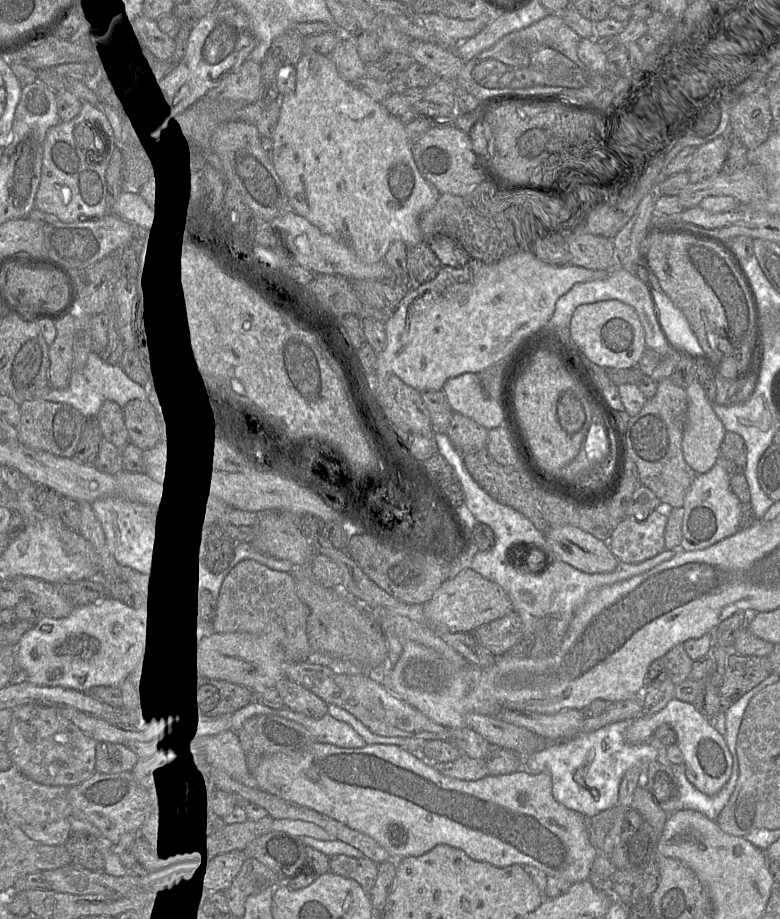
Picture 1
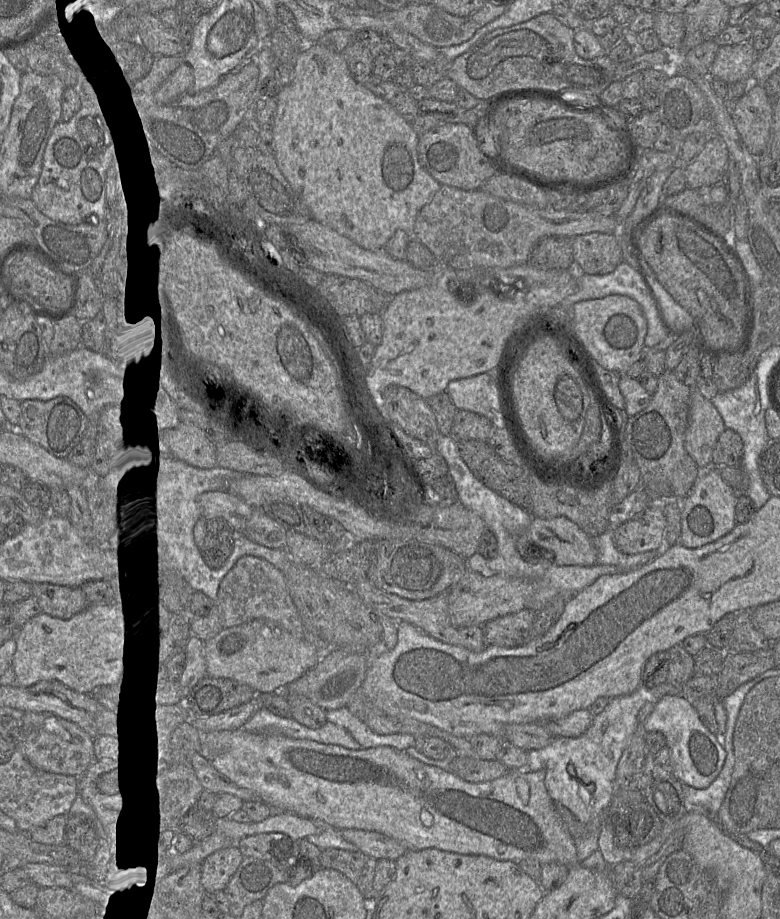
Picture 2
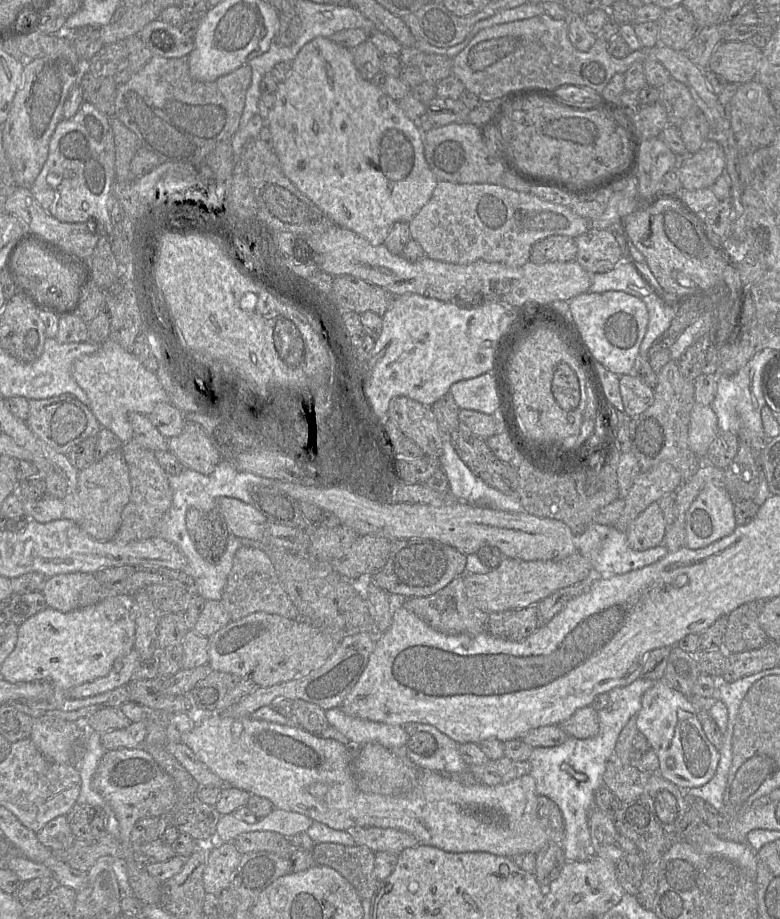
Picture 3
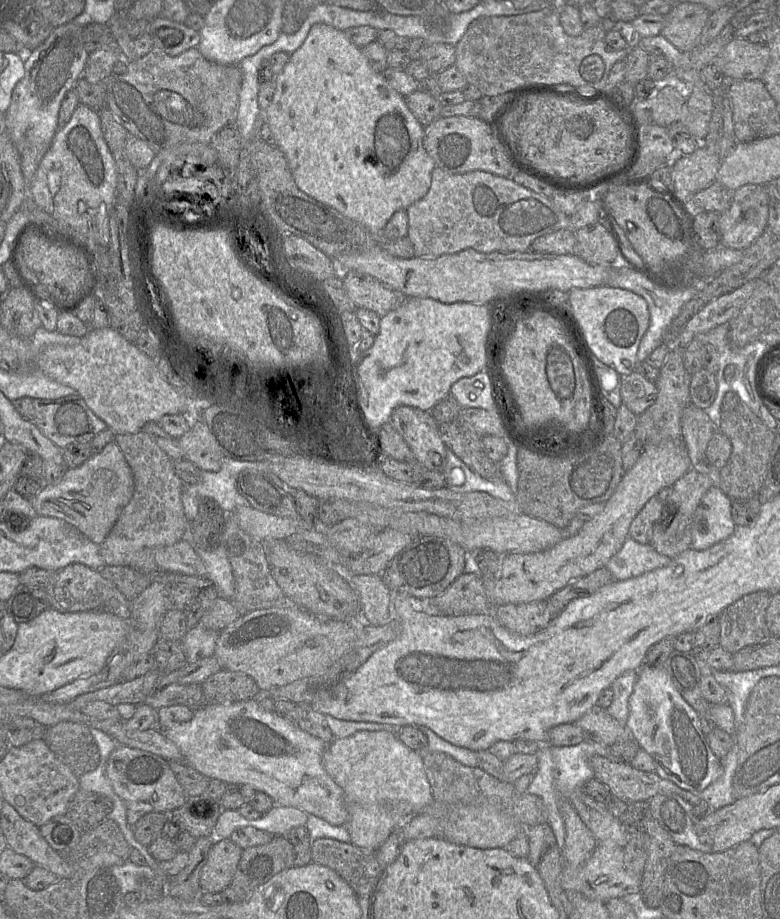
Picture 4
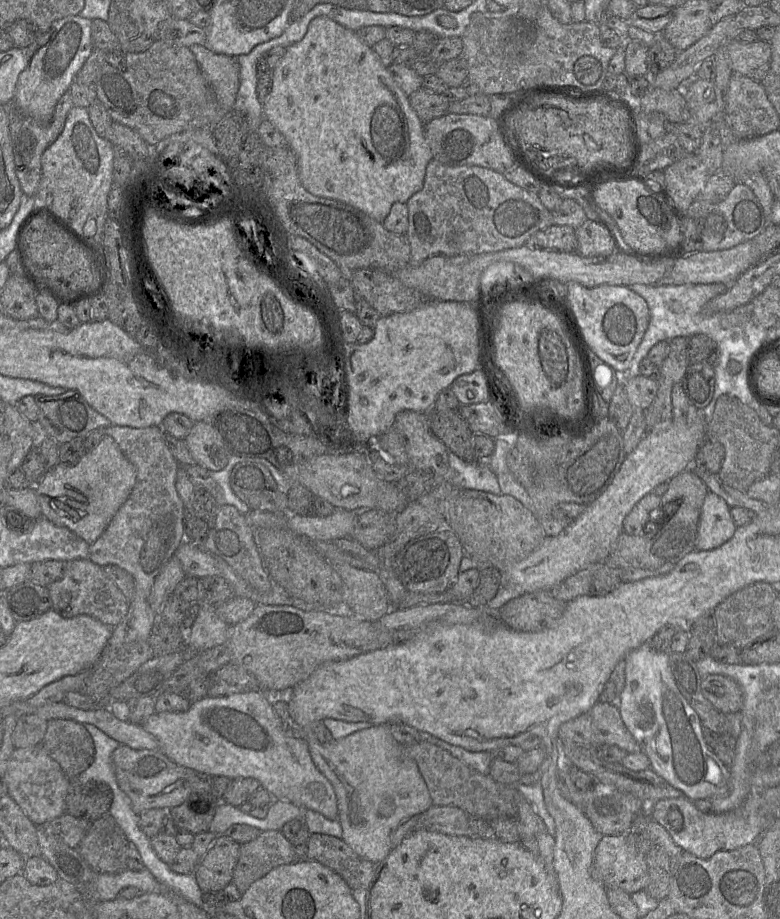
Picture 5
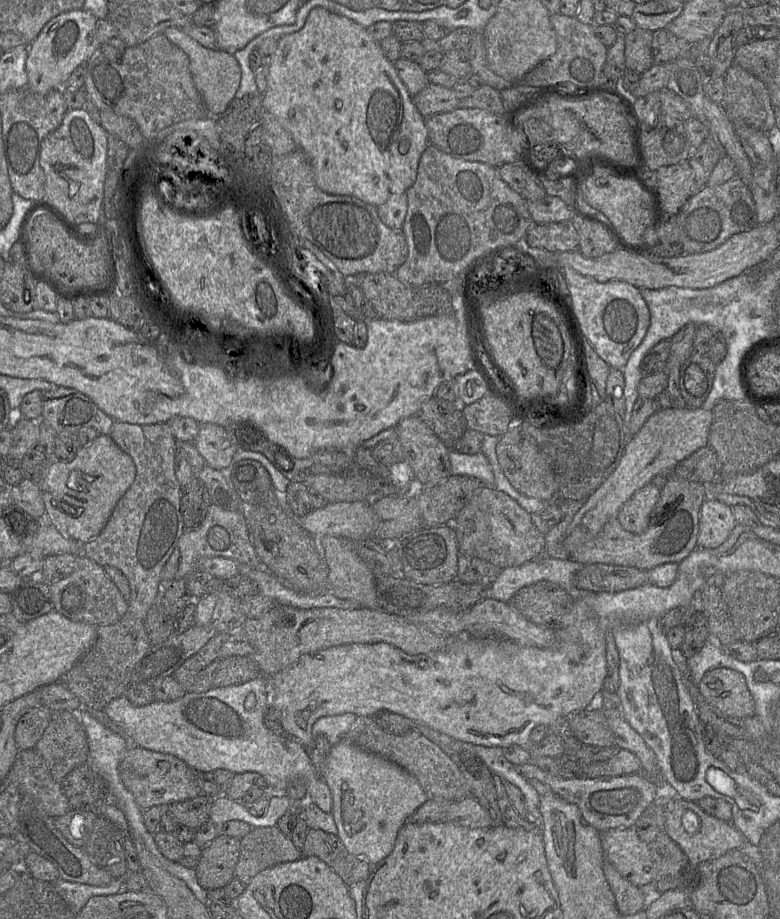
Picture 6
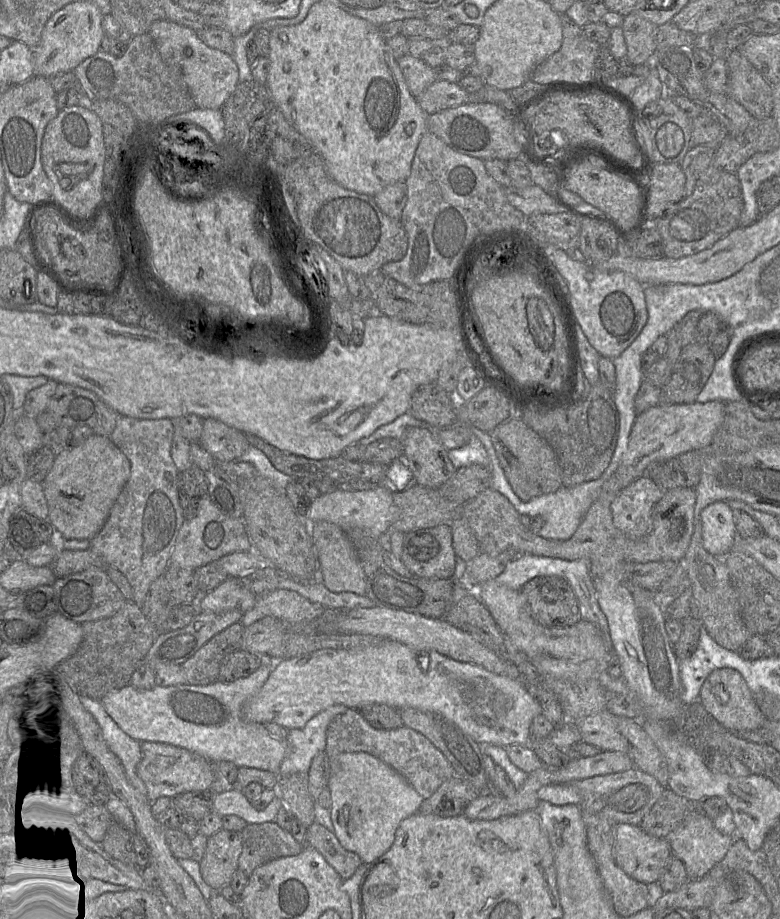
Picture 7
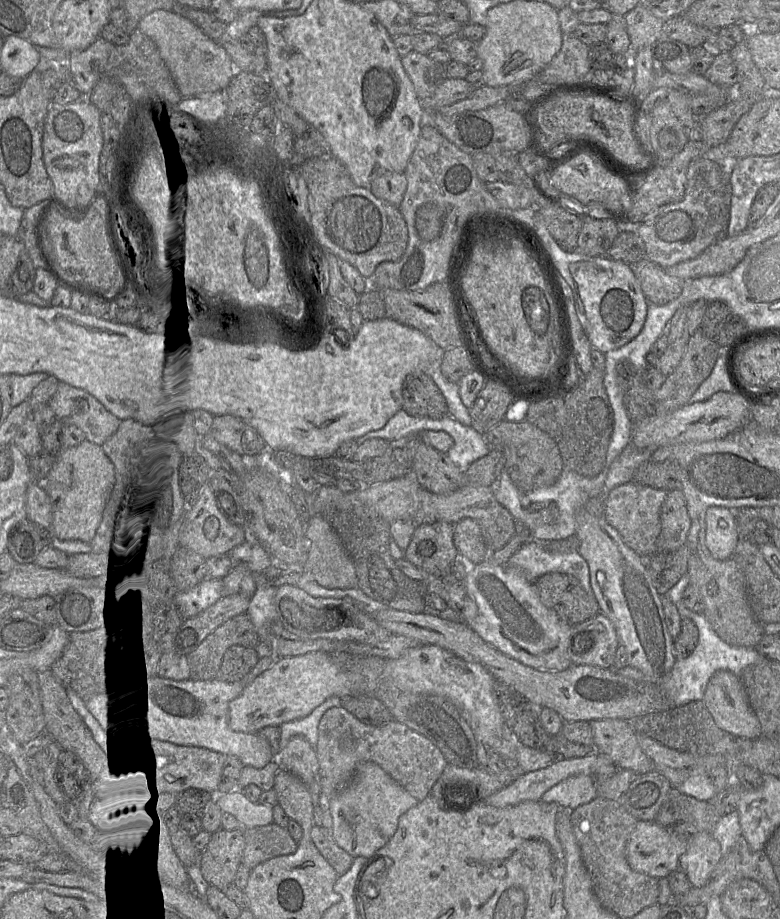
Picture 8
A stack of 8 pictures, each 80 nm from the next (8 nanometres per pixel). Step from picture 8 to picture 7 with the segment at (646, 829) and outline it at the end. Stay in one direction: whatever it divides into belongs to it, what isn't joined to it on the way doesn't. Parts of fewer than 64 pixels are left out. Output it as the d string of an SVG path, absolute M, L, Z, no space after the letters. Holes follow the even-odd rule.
M631 824L614 825L613 835L616 864L639 882L657 882L672 855L668 840L650 836L639 825Z

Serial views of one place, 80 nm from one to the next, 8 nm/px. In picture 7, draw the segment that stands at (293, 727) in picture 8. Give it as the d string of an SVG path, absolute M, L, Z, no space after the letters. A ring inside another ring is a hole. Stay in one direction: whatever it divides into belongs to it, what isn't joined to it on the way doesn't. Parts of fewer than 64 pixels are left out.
M341 704L333 705L311 718L303 728L288 730L288 754L280 766L279 777L307 773L313 758L325 750L329 724L348 709Z

